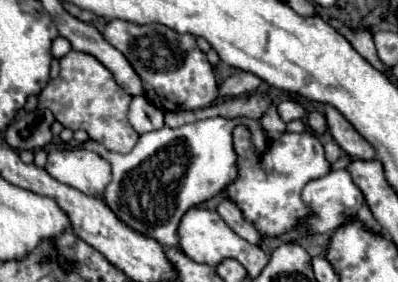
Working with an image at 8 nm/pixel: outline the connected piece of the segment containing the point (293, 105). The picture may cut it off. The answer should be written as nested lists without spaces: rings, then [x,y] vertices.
[[[286,100],[286,102],[280,102],[278,104],[278,112],[280,112],[280,118],[284,122],[290,122],[290,120],[304,120],[306,118],[306,110],[298,104],[298,102],[292,102],[292,100]]]

